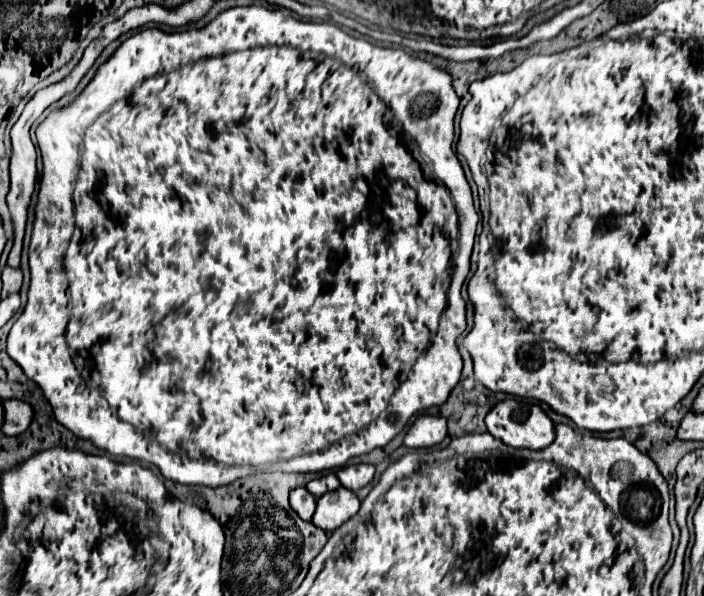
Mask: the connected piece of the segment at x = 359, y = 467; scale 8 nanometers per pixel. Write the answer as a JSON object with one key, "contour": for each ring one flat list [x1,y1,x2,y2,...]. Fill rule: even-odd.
{"contour":[[356,464,356,466,344,466,336,472,338,480,342,482,344,488,358,492,366,484,372,482,374,478,374,466,372,464]]}

